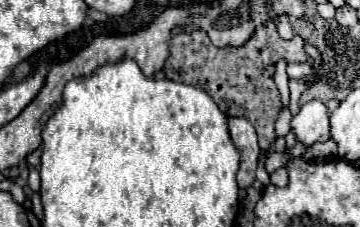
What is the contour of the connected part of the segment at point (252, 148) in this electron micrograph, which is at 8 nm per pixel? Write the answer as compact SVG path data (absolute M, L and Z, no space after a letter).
M228 118L228 130L230 130L232 142L242 154L242 162L238 170L238 186L250 188L250 184L256 180L254 172L258 166L258 156L262 154L256 140L256 130L244 118Z

